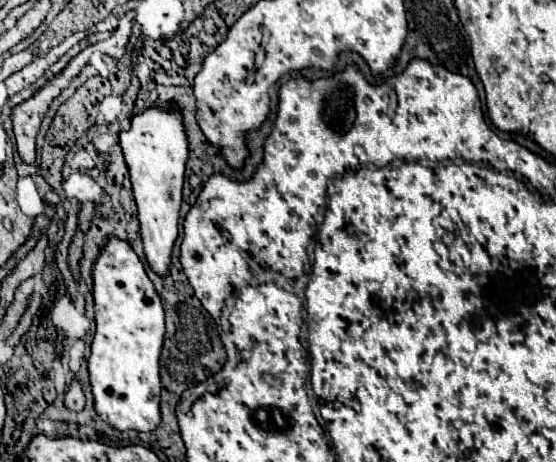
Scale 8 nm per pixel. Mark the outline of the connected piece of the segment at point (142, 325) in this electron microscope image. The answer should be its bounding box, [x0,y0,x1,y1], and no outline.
[87,237,165,431]

